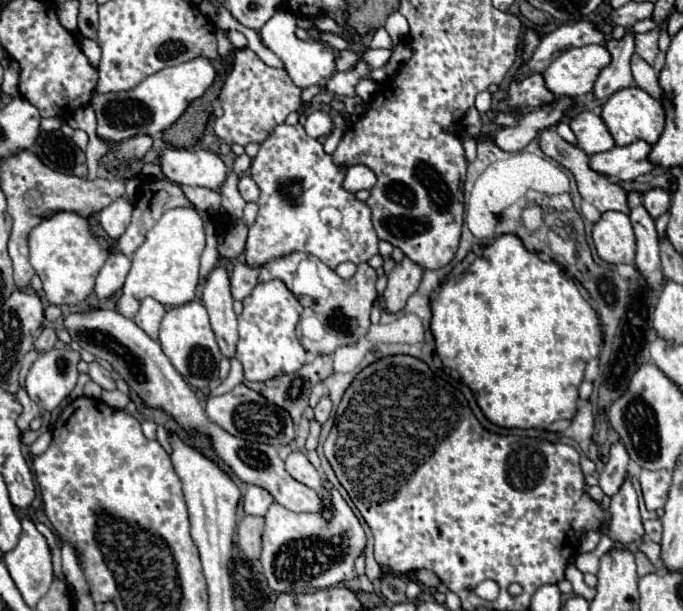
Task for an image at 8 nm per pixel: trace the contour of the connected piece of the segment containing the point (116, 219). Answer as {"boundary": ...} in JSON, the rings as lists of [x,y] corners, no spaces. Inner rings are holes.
{"boundary":[[[119,197],[117,201],[113,201],[109,207],[105,207],[99,213],[99,225],[105,229],[105,233],[113,241],[117,241],[125,233],[131,221],[131,211],[133,211],[133,205],[127,199]]]}

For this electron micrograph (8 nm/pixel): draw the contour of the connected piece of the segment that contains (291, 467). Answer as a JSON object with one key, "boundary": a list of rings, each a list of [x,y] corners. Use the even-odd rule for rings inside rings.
{"boundary":[[[301,451],[289,453],[289,457],[285,459],[285,469],[289,471],[289,475],[293,479],[301,481],[303,485],[315,489],[321,497],[325,497],[325,489],[321,489],[321,473],[309,463],[305,453],[301,453]]]}

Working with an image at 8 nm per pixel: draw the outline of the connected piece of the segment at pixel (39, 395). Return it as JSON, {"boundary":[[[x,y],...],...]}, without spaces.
{"boundary":[[[51,349],[29,369],[25,389],[29,397],[45,411],[53,411],[69,397],[77,383],[79,353],[73,349]]]}

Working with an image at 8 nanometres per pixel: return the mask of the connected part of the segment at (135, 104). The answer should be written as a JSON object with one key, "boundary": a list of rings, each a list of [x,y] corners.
{"boundary":[[[195,57],[193,61],[185,61],[181,65],[157,71],[155,75],[147,77],[145,81],[141,81],[135,91],[121,91],[121,93],[107,93],[107,95],[93,93],[91,105],[93,105],[95,113],[97,113],[97,135],[103,137],[103,139],[121,141],[121,139],[133,137],[133,135],[155,135],[155,133],[161,133],[167,127],[171,127],[183,115],[183,111],[187,109],[187,105],[193,99],[201,97],[209,89],[209,85],[213,83],[213,79],[215,79],[215,67],[213,67],[211,59],[207,59],[207,57]]]}

